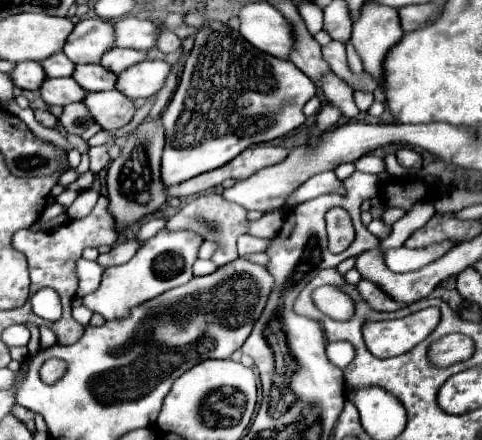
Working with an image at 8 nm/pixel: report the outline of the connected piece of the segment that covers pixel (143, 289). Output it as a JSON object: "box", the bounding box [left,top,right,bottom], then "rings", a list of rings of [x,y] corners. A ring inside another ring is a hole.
{"box":[83,228,203,320],"rings":[[[163,228],[157,236],[149,238],[139,248],[137,256],[133,256],[129,262],[107,268],[103,272],[99,288],[83,298],[83,306],[93,312],[103,314],[105,320],[125,318],[133,306],[139,306],[175,286],[189,282],[193,278],[191,266],[197,260],[201,242],[203,242],[203,238],[197,232],[191,232],[191,230],[167,232],[167,228]]]}

